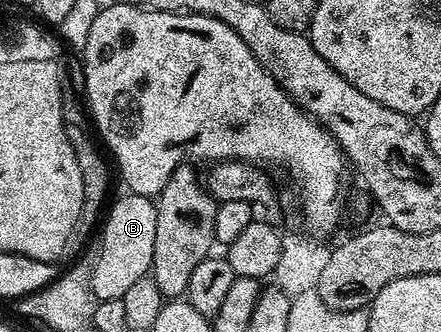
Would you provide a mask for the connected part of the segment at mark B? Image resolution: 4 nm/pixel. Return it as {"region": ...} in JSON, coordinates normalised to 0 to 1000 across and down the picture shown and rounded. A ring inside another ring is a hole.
{"region":[[[288,578],[259,620],[243,627],[229,669],[231,705],[222,714],[222,777],[209,804],[209,877],[222,907],[277,901],[281,877],[308,840],[342,819],[345,756],[354,756],[354,648],[358,620],[315,581]],[[240,666],[240,669],[238,669]]]}

